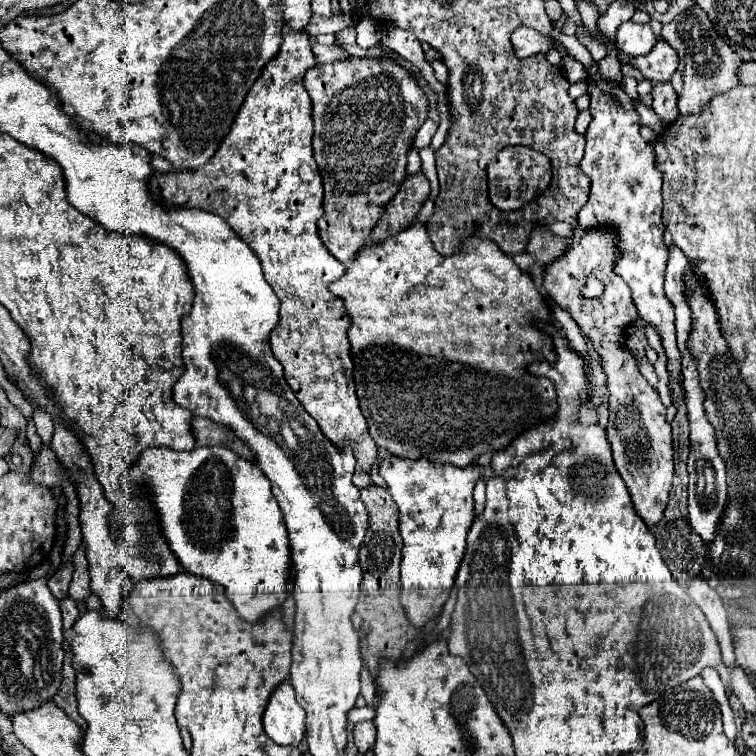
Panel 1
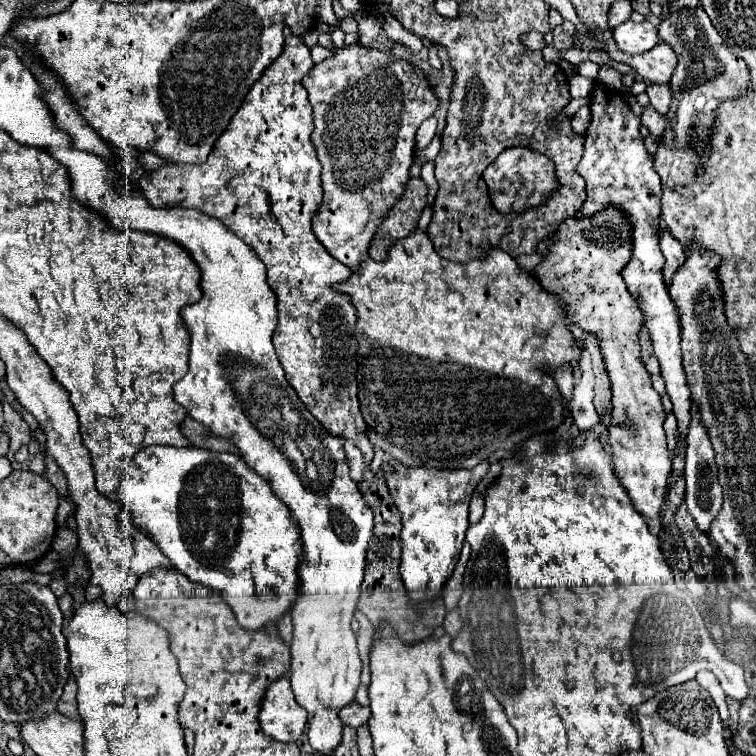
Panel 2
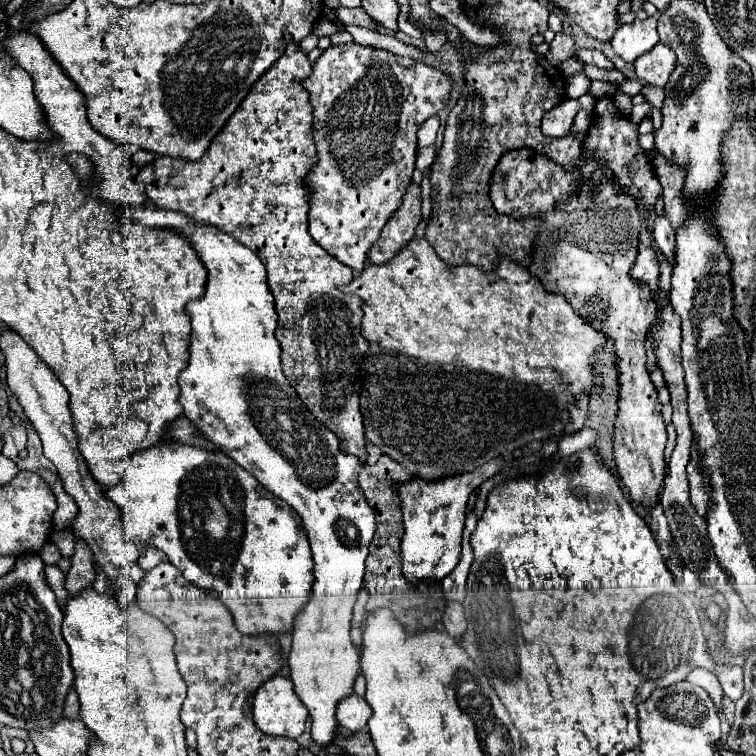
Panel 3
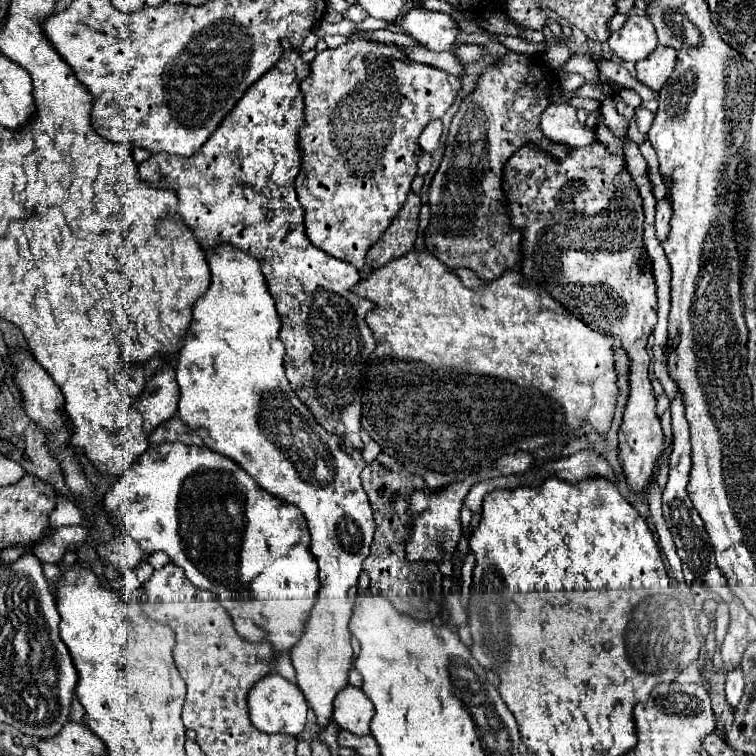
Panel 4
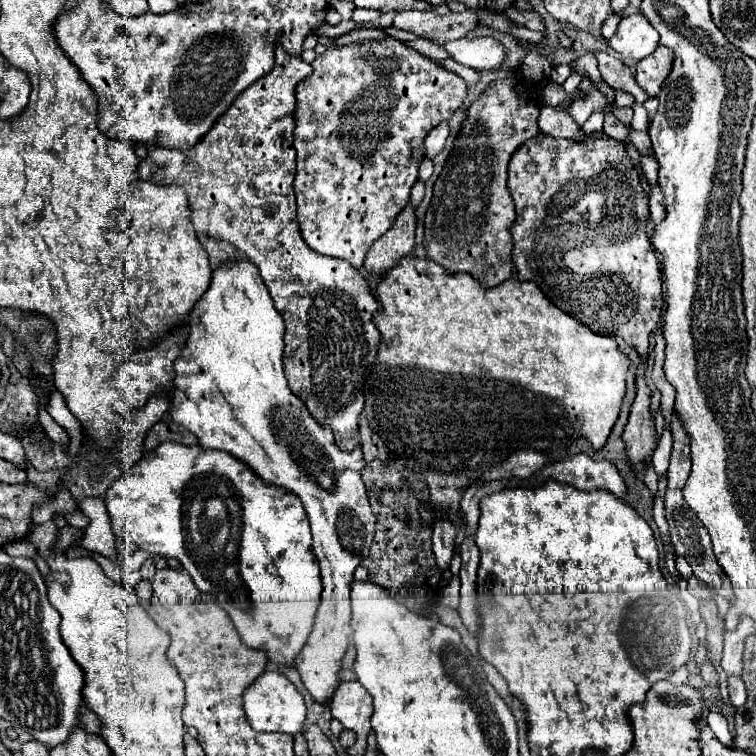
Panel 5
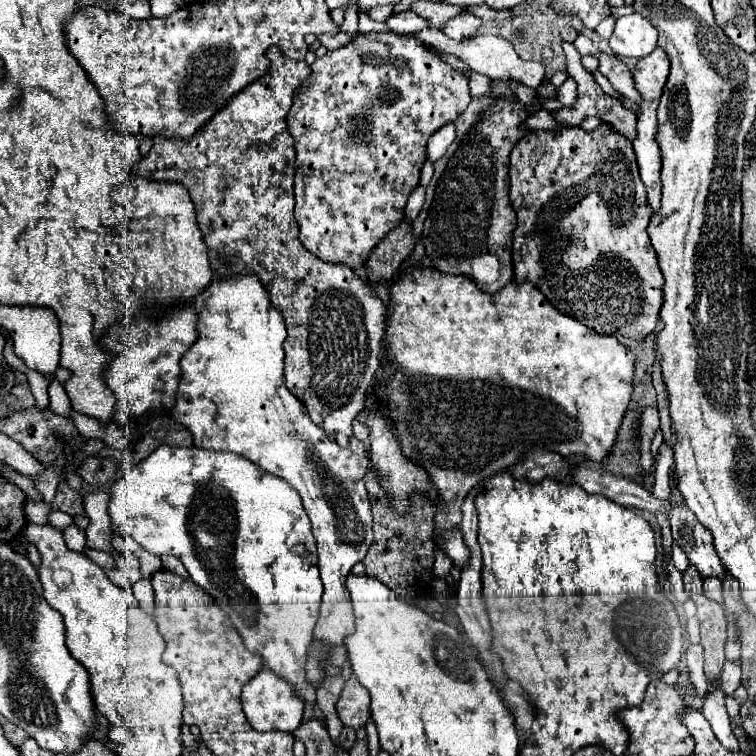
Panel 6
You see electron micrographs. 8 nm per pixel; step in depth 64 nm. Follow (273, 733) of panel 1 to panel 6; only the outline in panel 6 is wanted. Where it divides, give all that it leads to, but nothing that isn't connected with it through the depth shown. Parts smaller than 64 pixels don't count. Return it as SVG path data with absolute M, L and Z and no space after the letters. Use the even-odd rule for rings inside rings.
M262 670L258 672L242 690L242 708L250 722L250 726L258 732L270 732L270 730L282 730L282 732L294 732L304 714L304 702L296 692L292 692L292 684L286 680L280 680L274 672Z

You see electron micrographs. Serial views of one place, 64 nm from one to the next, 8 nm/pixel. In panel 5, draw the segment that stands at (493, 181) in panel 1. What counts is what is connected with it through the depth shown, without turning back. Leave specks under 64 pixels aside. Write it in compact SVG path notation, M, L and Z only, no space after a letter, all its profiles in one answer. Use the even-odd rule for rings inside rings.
M540 134L538 138L526 140L512 154L508 166L508 190L516 206L516 222L512 226L512 258L518 280L536 282L548 300L566 314L598 334L620 336L630 348L638 352L642 364L636 374L636 398L630 406L622 440L632 466L648 464L658 446L658 432L650 414L652 392L644 380L644 374L648 360L648 338L660 324L664 298L660 264L644 232L648 220L648 198L640 186L640 178L632 160L626 154L626 146L606 134L582 144Z

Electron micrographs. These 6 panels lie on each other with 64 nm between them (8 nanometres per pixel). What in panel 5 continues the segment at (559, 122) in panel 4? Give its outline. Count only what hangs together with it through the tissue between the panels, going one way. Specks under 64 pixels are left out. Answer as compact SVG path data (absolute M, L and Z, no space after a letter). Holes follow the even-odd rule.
M544 106L540 110L540 118L538 118L538 126L544 134L552 136L552 138L572 138L572 140L580 140L582 138L594 138L596 134L586 134L570 116L570 112L566 108L550 108Z

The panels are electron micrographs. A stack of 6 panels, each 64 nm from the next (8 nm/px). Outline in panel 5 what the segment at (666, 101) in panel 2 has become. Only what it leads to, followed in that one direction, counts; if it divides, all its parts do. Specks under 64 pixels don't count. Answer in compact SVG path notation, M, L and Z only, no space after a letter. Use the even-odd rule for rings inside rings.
M594 52L596 60L600 62L600 74L602 78L614 88L614 90L624 90L628 94L632 94L636 98L636 102L644 102L648 100L648 94L636 84L632 70L620 60L614 58L608 52Z

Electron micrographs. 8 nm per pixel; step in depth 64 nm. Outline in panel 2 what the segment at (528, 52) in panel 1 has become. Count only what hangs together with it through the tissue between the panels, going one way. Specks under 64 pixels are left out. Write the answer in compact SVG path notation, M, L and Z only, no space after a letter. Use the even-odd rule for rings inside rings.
M528 32L526 36L520 36L520 42L526 44L524 48L528 48L528 50L542 50L546 46L546 42L544 42L540 32Z

